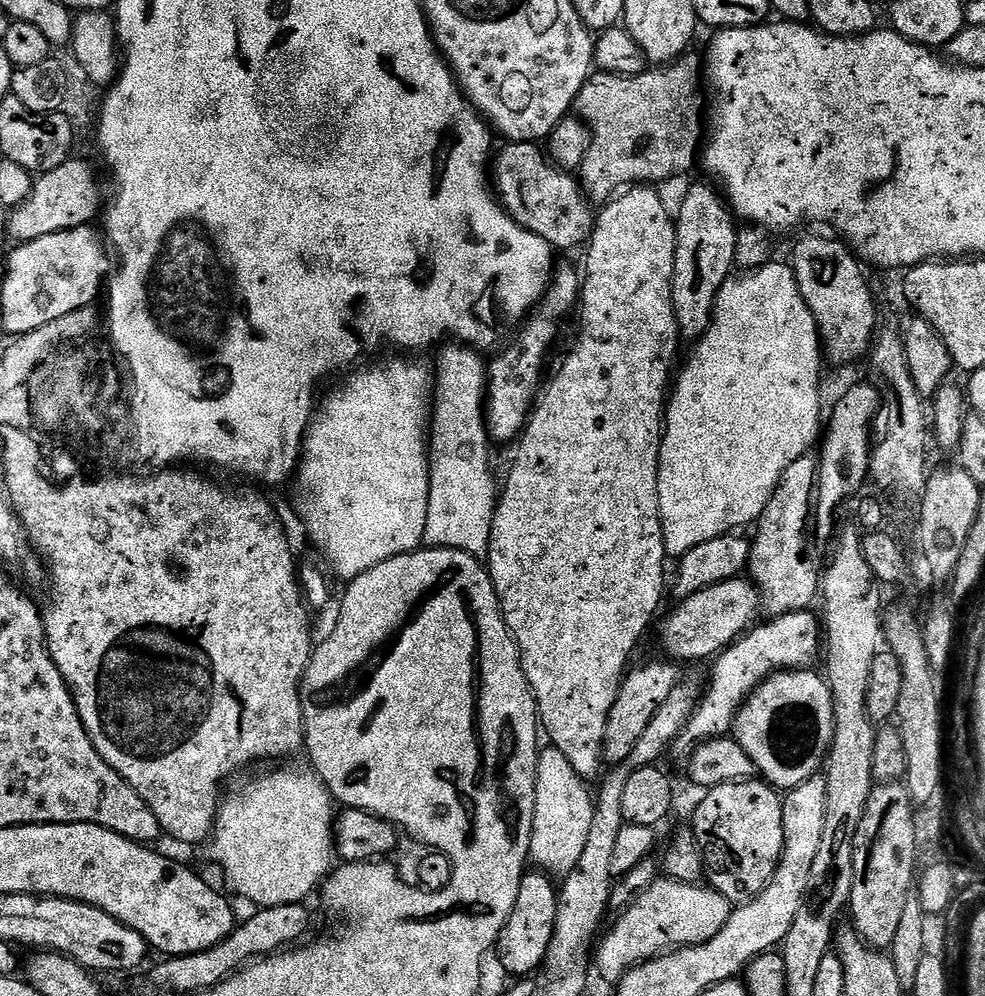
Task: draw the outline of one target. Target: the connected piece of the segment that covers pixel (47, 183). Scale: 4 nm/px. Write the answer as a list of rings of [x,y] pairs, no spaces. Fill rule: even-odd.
[[[70,158],[62,166],[41,172],[35,177],[30,194],[11,209],[8,217],[6,232],[13,236],[13,241],[23,242],[42,238],[42,234],[58,234],[62,230],[83,228],[93,223],[94,216],[101,215],[100,184],[96,181],[96,172],[86,161],[76,159]]]

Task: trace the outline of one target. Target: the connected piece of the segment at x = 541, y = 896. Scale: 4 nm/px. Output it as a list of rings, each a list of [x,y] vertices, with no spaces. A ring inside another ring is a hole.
[[[532,870],[525,875],[518,890],[518,902],[514,902],[514,910],[498,941],[500,964],[512,978],[531,977],[532,971],[543,965],[554,934],[557,899],[558,888],[553,877],[540,870]]]

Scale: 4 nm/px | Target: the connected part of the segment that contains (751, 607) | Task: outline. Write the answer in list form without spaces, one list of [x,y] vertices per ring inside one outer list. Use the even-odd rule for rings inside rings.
[[[748,578],[723,580],[698,590],[698,594],[683,597],[679,603],[664,624],[664,648],[669,652],[667,655],[676,662],[711,661],[749,631],[757,623],[756,615],[762,612],[760,591]]]

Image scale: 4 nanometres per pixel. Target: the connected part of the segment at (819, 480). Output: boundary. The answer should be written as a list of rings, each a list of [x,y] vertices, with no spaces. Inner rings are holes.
[[[875,383],[856,384],[848,388],[840,396],[840,401],[832,408],[832,413],[827,413],[826,427],[822,432],[822,439],[818,444],[818,459],[820,469],[816,475],[816,498],[814,501],[814,536],[817,541],[833,539],[837,531],[836,511],[870,480],[872,471],[872,423],[876,420],[876,412],[880,409],[880,392]]]

